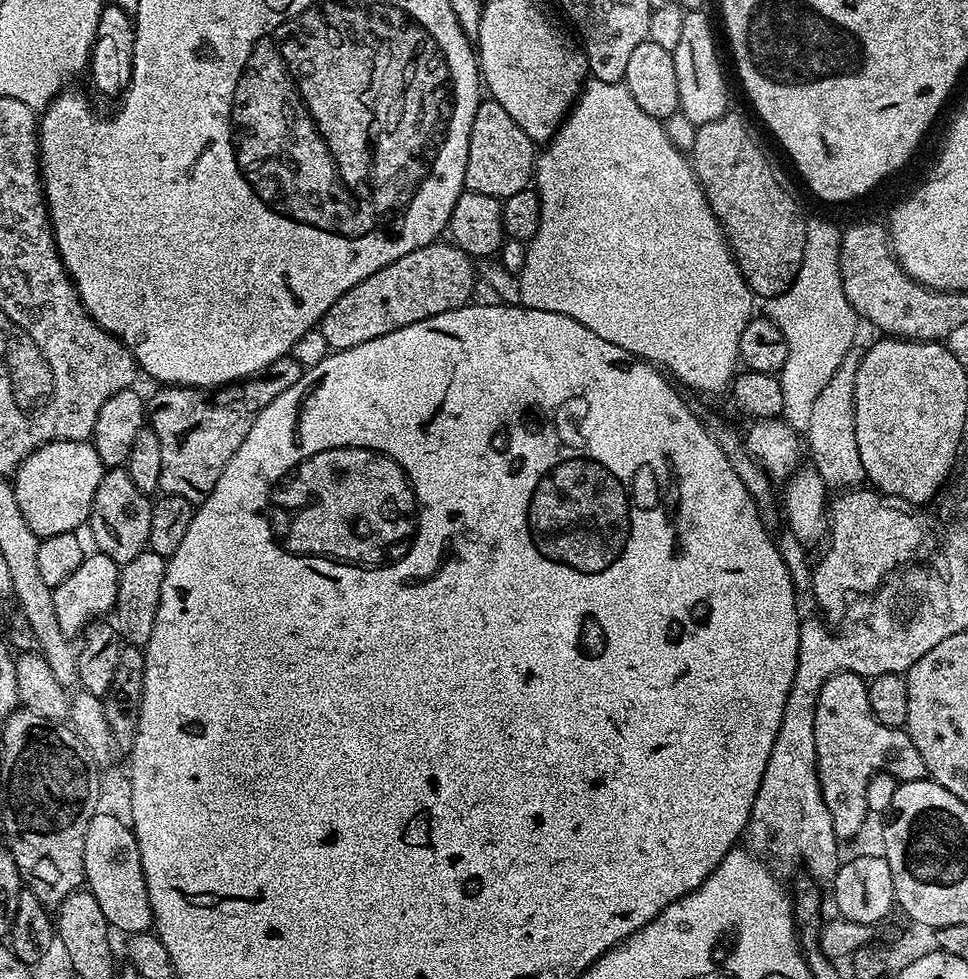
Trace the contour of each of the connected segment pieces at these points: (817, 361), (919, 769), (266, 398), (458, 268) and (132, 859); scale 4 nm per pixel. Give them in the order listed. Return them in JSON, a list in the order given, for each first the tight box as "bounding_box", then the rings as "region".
[{"bounding_box":[763,219,857,433],"region":[[[805,219],[806,246],[802,254],[802,266],[798,266],[798,274],[794,282],[785,292],[765,299],[763,315],[768,317],[778,330],[782,330],[782,338],[786,338],[786,362],[780,369],[780,385],[782,386],[782,419],[795,432],[807,433],[810,417],[814,411],[814,402],[818,394],[822,394],[826,382],[834,378],[834,370],[842,366],[842,358],[857,343],[856,311],[846,298],[846,290],[842,290],[842,274],[840,273],[840,238],[841,225],[832,220]]]},{"bounding_box":[814,672,928,841],"region":[[[856,672],[834,674],[822,686],[814,710],[814,746],[822,798],[841,841],[858,835],[864,828],[864,787],[874,774],[888,772],[900,782],[928,776],[926,762],[922,762],[922,754],[918,754],[918,746],[914,746],[907,731],[882,726],[882,722],[872,716],[868,685],[865,677]]]},{"bounding_box":[146,356,302,506],"region":[[[283,356],[278,362],[279,368],[277,376],[249,378],[243,381],[242,386],[160,386],[155,389],[157,392],[146,404],[146,420],[154,434],[158,434],[158,442],[162,446],[161,493],[180,495],[193,506],[199,506],[206,499],[210,490],[214,490],[214,482],[218,482],[226,462],[234,458],[238,446],[242,446],[246,434],[250,434],[250,426],[254,426],[258,414],[266,410],[278,394],[290,390],[290,386],[298,382],[302,369],[293,356]]]},{"bounding_box":[318,242,476,350],"region":[[[437,242],[418,250],[410,250],[410,254],[402,254],[402,258],[398,258],[390,266],[382,266],[382,270],[358,282],[358,286],[346,290],[346,294],[342,294],[338,302],[334,302],[334,306],[330,306],[330,310],[326,310],[321,318],[318,325],[320,332],[326,337],[329,349],[339,350],[370,342],[374,338],[382,338],[394,330],[402,330],[402,326],[422,322],[434,314],[463,308],[473,299],[472,291],[476,288],[476,272],[472,269],[472,264],[473,257],[451,242]]]},{"bounding_box":[82,812,153,934],"region":[[[95,812],[86,826],[86,846],[82,846],[82,866],[84,867],[84,884],[87,891],[94,894],[102,915],[106,917],[109,929],[117,933],[135,934],[147,932],[153,927],[150,894],[146,890],[146,874],[142,874],[142,858],[138,854],[138,842],[129,824],[118,821],[113,815]]]}]

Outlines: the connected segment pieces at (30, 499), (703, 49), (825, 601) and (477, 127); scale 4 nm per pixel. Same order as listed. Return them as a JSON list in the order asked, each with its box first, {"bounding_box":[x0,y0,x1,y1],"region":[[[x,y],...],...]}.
[{"bounding_box":[12,440,105,538],"region":[[[55,440],[29,454],[16,469],[12,488],[33,534],[43,538],[83,529],[92,512],[94,490],[105,471],[96,445],[88,440]]]},{"bounding_box":[674,10,729,125],"region":[[[688,10],[682,18],[682,34],[678,41],[674,58],[674,70],[678,74],[678,98],[680,111],[696,125],[714,122],[729,111],[728,84],[720,69],[720,56],[716,53],[716,36],[708,21],[707,11]]]},{"bounding_box":[810,486,928,621],"region":[[[868,486],[850,488],[831,497],[827,509],[828,545],[824,548],[824,557],[815,561],[811,569],[810,589],[811,595],[816,595],[817,606],[829,621],[843,618],[844,599],[851,592],[875,593],[897,571],[896,564],[904,566],[915,561],[912,559],[916,551],[928,536],[928,524],[916,512],[919,511],[889,502],[879,491]]]},{"bounding_box":[464,98,537,201],"region":[[[491,98],[481,99],[474,114],[474,126],[470,126],[470,150],[466,154],[464,187],[474,194],[490,194],[490,198],[506,201],[510,194],[518,194],[533,183],[537,155],[537,145],[526,134],[526,130],[522,130],[522,126],[518,126],[518,122],[514,122],[514,118],[506,114],[503,106]]]}]

